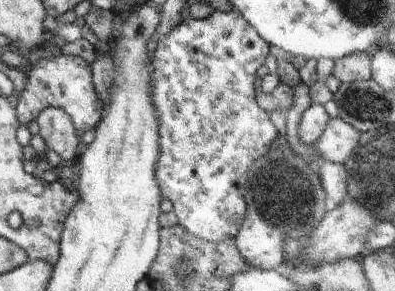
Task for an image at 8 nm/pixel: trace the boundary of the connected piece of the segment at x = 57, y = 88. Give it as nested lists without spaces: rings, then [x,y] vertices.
[[[59,55],[39,59],[26,70],[27,85],[18,93],[17,116],[20,125],[35,121],[45,108],[63,109],[75,125],[79,135],[95,127],[102,118],[103,102],[93,87],[92,65],[75,55]]]

